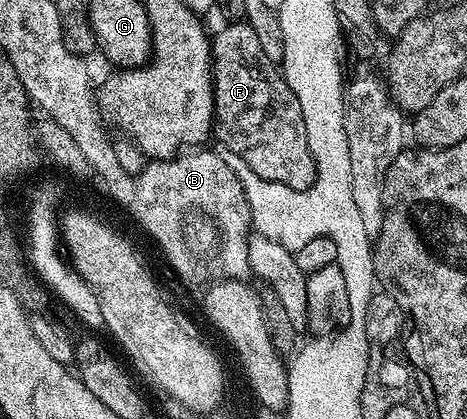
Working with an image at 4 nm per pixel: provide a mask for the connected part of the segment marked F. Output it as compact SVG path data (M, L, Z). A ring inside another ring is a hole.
M229 22L224 25L226 28L221 28L212 37L211 43L213 46L213 130L212 135L217 136L217 140L226 148L226 153L234 152L241 159L240 163L248 168L250 173L264 180L270 180L276 184L287 186L291 190L307 190L313 183L317 181L317 163L313 157L313 151L309 145L309 130L305 125L305 115L299 106L299 98L295 98L295 94L291 90L291 86L287 86L285 77L282 76L280 67L273 64L270 58L263 54L263 47L259 44L258 35L255 30L246 22Z

